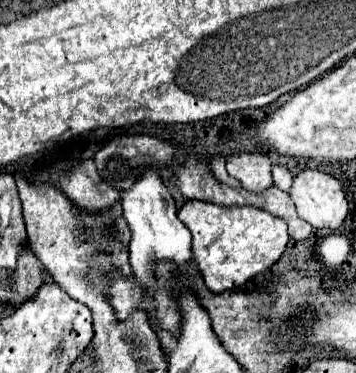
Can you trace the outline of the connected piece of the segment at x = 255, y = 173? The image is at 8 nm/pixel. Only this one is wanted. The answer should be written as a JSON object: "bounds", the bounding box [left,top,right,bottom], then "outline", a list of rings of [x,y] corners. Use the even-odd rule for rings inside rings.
{"bounds":[227,152,271,192],"outline":[[[233,152],[227,156],[227,172],[251,192],[267,190],[271,180],[271,160],[259,152]]]}

